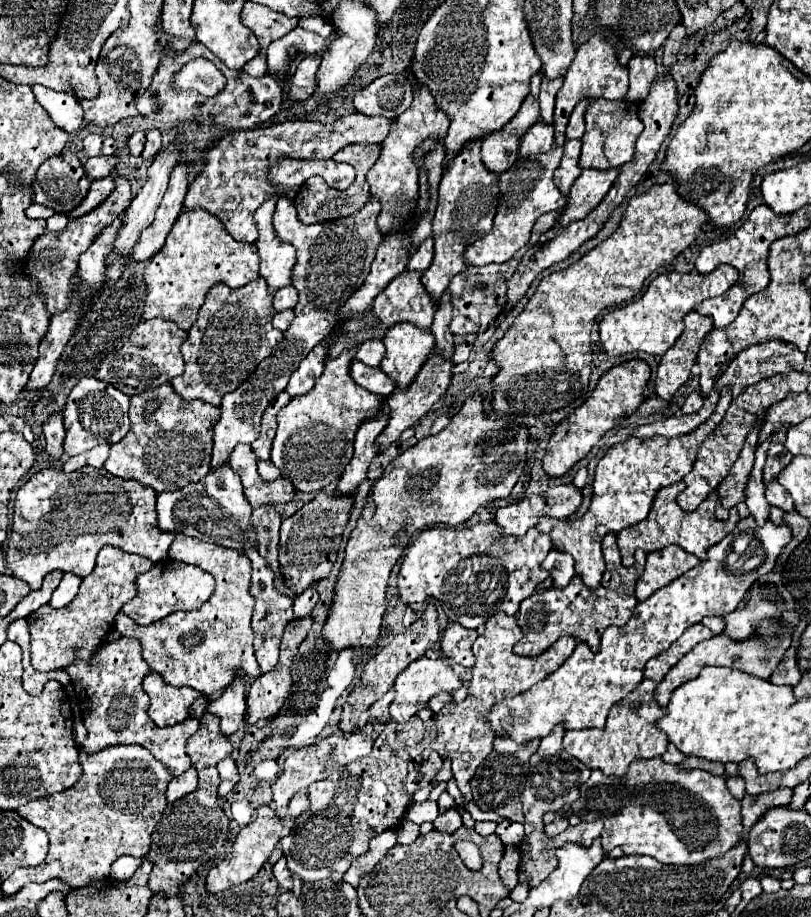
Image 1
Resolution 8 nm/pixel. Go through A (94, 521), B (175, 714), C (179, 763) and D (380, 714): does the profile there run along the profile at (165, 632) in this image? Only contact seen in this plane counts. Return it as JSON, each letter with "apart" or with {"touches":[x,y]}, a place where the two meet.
{"A":{"touches":[170,544]},"B":{"touches":[173,685]},"C":{"touches":[141,650]},"D":"apart"}

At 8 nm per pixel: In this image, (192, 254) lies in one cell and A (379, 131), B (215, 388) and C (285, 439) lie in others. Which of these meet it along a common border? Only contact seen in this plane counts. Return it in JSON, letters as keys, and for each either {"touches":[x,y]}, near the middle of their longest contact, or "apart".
{"A":{"touches":[221,224]},"B":{"touches":[213,287]},"C":"apart"}

